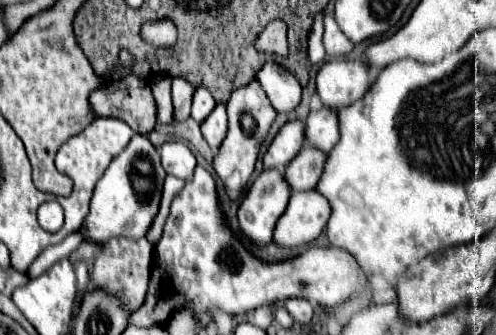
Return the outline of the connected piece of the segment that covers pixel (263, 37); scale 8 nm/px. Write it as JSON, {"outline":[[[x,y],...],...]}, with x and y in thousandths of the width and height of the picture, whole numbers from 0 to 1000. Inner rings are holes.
{"outline":[[[567,57],[546,63],[518,110],[514,146],[522,158],[554,158],[567,170],[579,170],[579,81],[567,69]]]}

